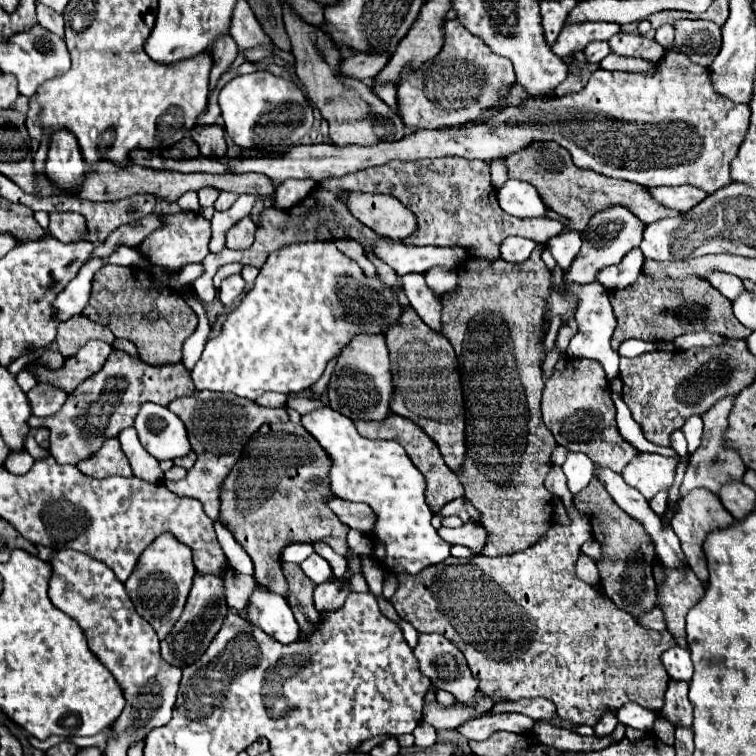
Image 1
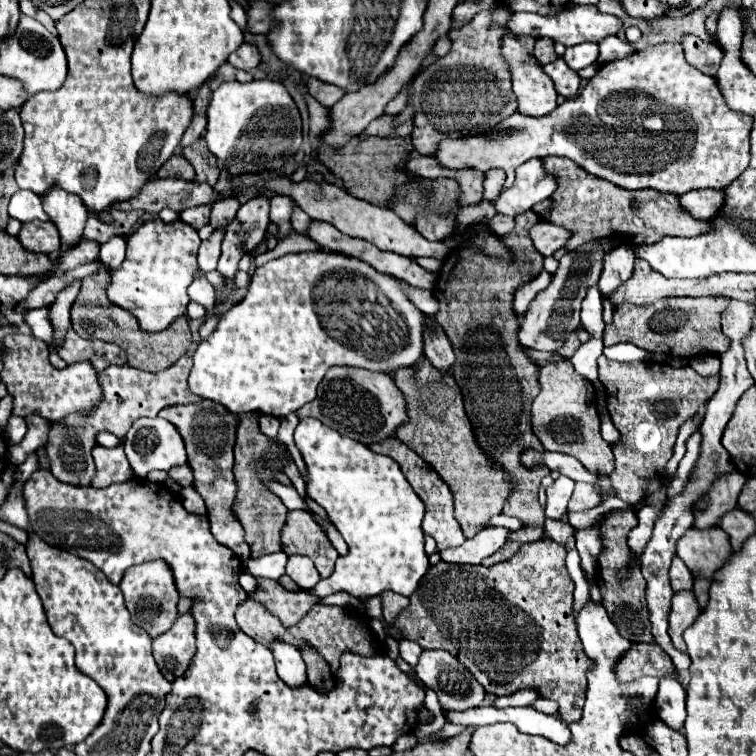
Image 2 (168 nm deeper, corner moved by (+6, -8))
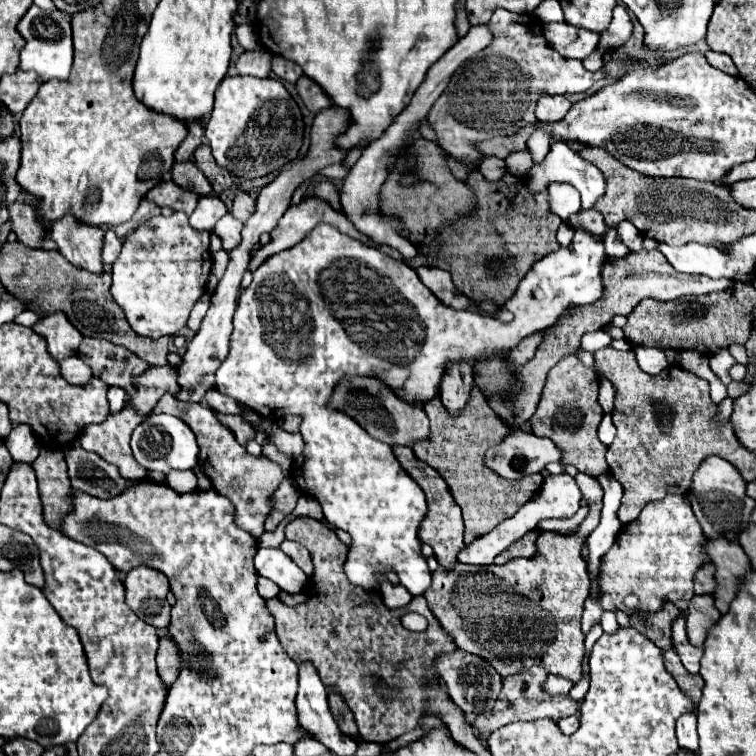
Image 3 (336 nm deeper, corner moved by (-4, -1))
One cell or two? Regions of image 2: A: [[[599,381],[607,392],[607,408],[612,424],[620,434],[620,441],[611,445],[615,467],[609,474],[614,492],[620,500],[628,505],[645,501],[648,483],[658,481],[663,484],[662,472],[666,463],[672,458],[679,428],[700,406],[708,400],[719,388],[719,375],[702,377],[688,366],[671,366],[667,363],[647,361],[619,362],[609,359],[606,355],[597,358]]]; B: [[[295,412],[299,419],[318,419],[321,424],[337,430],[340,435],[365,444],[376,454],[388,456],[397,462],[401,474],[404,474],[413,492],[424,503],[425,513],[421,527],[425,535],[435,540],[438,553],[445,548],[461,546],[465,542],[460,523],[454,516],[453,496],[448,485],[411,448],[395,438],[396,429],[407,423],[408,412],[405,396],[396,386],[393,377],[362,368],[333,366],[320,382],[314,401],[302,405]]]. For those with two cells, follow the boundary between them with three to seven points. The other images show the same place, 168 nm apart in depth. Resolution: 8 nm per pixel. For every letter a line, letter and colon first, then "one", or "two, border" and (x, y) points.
A: one
B: two, border (394, 435), (375, 442), (369, 447)

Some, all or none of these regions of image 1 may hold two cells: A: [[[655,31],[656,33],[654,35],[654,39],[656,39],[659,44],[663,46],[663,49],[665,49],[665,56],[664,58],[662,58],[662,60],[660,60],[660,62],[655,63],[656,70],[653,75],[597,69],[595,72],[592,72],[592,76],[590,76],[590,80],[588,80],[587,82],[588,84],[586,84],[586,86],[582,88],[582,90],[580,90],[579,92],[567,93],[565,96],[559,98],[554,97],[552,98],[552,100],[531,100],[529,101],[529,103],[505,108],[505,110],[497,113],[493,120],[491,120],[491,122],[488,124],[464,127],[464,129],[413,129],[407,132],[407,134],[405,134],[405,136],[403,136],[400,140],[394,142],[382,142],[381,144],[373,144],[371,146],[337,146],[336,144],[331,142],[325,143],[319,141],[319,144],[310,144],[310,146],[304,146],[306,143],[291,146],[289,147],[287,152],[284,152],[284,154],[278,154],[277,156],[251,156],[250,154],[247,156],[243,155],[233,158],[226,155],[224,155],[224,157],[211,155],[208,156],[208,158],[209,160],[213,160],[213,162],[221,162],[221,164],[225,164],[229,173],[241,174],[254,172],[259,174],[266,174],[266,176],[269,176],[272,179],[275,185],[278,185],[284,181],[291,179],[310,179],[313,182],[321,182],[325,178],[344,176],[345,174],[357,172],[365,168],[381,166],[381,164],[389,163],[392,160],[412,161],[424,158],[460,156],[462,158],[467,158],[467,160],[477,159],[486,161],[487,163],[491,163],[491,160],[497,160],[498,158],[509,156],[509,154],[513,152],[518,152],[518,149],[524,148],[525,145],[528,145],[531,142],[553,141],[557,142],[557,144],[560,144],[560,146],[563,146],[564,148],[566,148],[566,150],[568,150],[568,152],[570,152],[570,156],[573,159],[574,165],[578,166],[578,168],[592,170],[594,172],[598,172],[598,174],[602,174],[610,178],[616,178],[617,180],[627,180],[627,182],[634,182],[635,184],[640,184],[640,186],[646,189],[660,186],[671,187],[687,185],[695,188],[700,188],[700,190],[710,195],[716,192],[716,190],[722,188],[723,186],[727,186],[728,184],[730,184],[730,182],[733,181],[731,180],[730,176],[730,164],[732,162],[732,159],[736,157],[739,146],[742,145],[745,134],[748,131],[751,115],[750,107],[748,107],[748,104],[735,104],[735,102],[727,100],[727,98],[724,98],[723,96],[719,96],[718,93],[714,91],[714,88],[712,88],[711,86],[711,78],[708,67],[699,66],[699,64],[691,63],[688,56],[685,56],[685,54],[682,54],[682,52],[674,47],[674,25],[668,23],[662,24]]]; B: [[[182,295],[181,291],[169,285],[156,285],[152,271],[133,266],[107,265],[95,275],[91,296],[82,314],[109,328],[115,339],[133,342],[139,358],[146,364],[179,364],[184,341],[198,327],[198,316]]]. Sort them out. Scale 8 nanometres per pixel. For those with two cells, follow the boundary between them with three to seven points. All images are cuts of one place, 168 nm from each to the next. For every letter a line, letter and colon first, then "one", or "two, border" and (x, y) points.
A: one
B: one

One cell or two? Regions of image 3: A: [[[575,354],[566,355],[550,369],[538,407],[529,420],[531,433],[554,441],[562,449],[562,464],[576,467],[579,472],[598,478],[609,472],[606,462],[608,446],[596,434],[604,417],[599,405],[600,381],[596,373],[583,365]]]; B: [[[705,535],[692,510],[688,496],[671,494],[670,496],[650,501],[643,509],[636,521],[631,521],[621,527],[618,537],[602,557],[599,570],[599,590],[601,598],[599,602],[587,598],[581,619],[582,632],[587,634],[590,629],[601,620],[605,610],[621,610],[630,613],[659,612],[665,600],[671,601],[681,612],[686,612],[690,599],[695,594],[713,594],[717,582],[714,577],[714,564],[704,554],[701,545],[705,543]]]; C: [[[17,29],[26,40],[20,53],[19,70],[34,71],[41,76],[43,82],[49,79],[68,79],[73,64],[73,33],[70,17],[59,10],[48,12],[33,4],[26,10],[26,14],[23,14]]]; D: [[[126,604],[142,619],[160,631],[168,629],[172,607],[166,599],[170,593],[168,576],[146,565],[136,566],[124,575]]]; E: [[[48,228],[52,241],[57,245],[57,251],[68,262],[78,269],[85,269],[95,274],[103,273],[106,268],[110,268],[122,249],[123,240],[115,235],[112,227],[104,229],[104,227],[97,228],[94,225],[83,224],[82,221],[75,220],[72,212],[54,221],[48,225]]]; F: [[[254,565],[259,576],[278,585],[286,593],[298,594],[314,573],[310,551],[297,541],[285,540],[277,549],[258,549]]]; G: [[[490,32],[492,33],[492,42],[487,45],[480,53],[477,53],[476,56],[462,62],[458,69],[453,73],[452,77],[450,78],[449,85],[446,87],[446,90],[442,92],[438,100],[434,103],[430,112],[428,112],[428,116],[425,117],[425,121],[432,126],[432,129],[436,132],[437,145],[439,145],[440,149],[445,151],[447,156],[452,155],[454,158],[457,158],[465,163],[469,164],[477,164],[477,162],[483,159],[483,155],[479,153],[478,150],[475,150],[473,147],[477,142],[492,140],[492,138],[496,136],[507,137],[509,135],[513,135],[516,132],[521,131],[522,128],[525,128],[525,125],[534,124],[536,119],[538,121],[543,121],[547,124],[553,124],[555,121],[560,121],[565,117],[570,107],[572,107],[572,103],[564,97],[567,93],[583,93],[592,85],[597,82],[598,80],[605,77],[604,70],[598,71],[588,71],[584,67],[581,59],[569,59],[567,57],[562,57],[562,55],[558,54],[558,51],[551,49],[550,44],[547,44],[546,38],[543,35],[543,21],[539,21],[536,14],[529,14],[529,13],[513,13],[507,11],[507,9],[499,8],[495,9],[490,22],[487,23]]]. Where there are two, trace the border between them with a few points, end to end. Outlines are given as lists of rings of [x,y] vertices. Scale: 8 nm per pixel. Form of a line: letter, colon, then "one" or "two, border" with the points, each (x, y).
A: one
B: two, border (708, 562), (704, 563), (692, 577), (692, 587), (695, 593)
C: one
D: one
E: two, border (104, 229), (102, 232), (100, 258), (107, 267)
F: two, border (278, 548), (294, 563), (309, 579)
G: two, border (564, 95), (544, 92), (537, 99), (533, 110), (536, 118)

